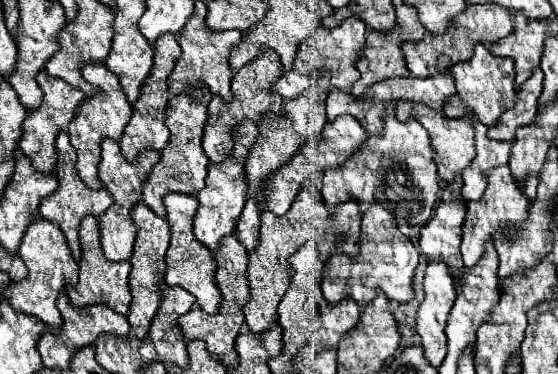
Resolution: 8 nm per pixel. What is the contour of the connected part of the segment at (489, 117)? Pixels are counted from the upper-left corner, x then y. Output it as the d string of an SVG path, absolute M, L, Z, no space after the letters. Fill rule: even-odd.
M474 44L474 54L466 62L458 62L450 68L456 82L456 94L444 102L444 114L450 118L458 118L466 112L466 108L486 126L494 126L500 114L506 108L514 106L516 88L514 88L514 62L504 56L494 56L484 44Z

